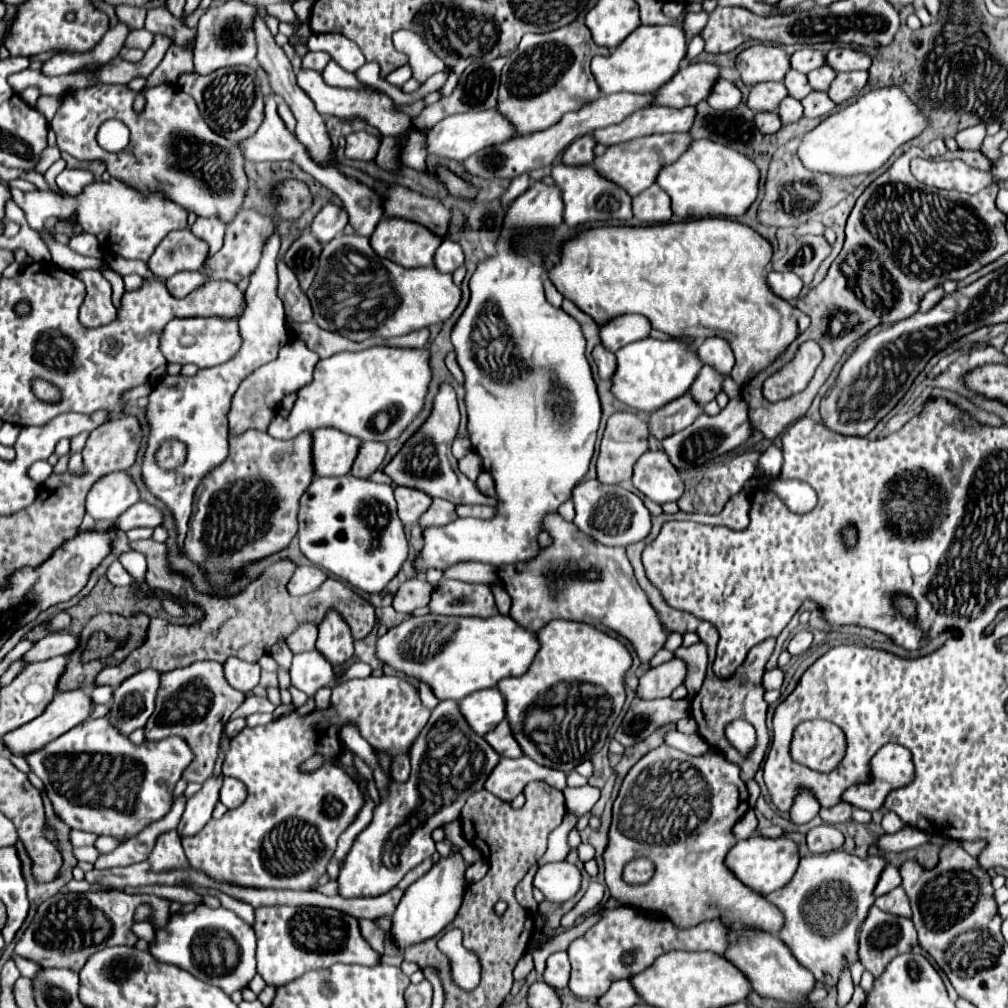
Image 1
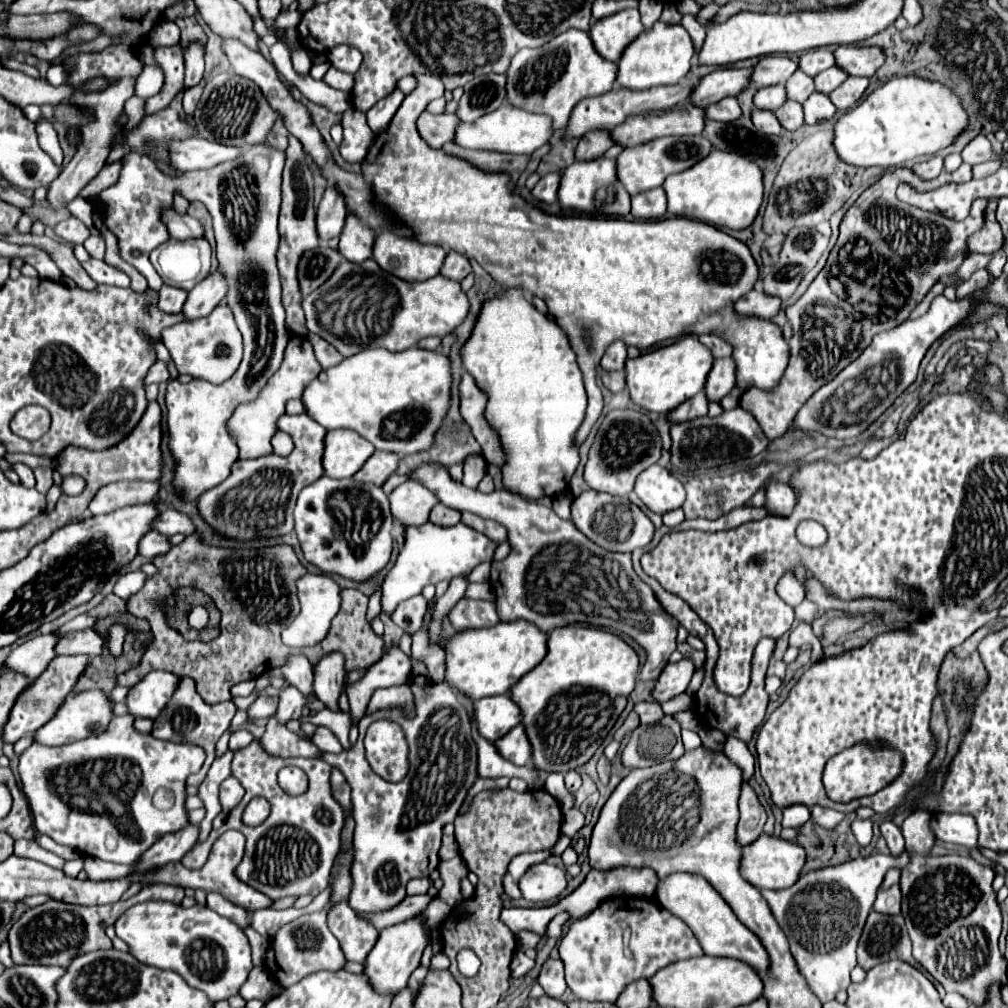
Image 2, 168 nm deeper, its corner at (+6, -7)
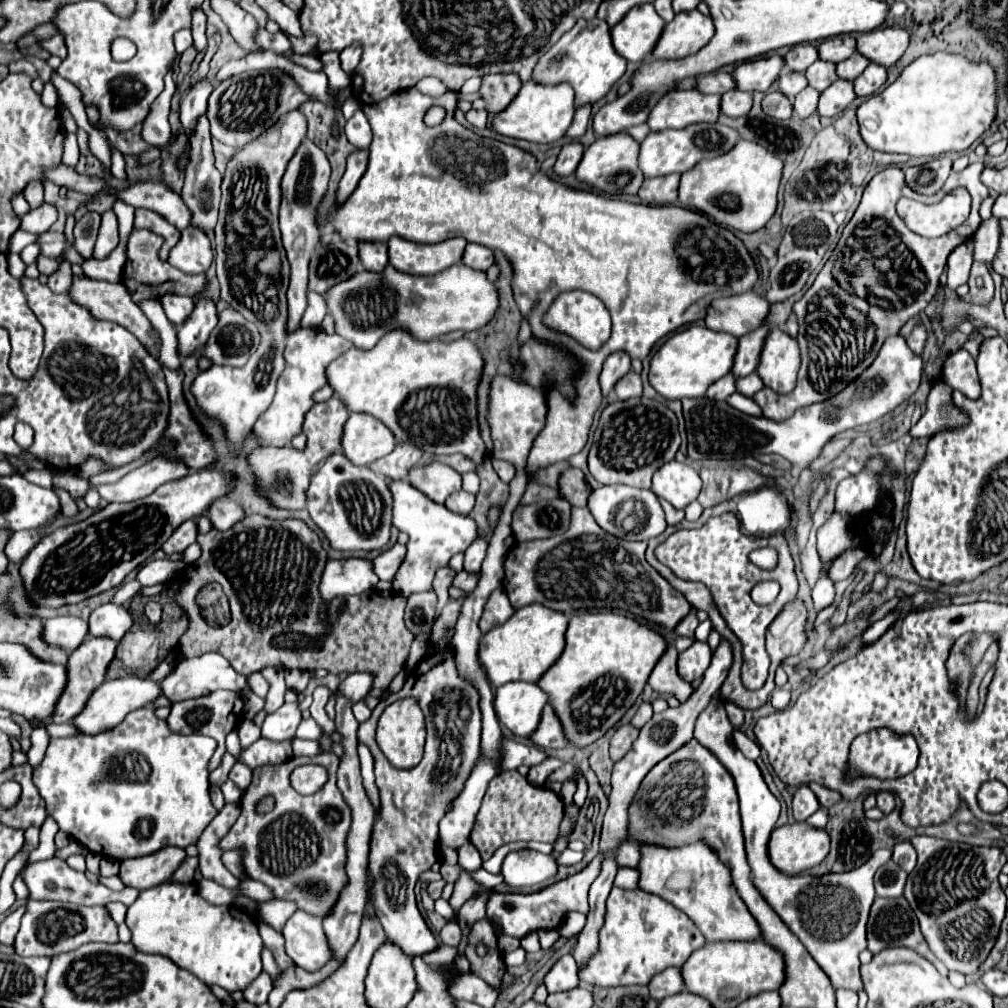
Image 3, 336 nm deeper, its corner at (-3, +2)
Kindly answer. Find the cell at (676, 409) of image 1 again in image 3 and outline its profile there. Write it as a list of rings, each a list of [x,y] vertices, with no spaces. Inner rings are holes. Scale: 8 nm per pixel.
[[[727,374],[725,378],[713,382],[713,386],[709,386],[709,390],[705,392],[705,398],[713,398],[713,400],[725,400],[729,394],[735,392],[735,376]]]

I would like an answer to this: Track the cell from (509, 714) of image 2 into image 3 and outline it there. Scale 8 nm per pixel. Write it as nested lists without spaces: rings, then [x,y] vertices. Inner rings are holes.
[[[509,682],[495,692],[495,712],[499,722],[517,738],[529,738],[537,728],[547,694],[529,682]]]

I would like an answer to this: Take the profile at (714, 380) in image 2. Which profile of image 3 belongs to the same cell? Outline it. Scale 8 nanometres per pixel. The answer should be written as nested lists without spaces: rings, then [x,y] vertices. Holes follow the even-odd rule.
[[[761,326],[745,336],[739,338],[739,346],[737,346],[737,354],[735,354],[735,360],[733,360],[733,370],[731,374],[741,378],[741,376],[747,376],[751,372],[755,372],[757,364],[759,364],[759,352],[761,352],[761,346],[763,346],[763,340],[767,336],[767,326]]]

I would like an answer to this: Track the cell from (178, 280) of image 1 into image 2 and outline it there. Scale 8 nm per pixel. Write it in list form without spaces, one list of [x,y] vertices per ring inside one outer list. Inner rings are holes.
[[[164,285],[164,287],[158,291],[158,309],[164,311],[164,313],[170,313],[170,315],[180,313],[186,297],[188,297],[186,291],[180,291],[178,287],[168,287],[168,285]]]

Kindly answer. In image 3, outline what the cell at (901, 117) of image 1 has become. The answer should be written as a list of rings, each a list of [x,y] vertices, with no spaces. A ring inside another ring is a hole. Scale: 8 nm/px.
[[[929,54],[911,62],[883,92],[869,96],[857,108],[859,134],[871,150],[907,156],[939,156],[969,148],[995,118],[995,72],[989,64],[973,64],[955,54]]]

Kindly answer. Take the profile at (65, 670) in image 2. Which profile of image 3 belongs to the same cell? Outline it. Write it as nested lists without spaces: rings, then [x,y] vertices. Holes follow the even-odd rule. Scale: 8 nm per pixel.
[[[87,636],[85,642],[81,642],[81,646],[77,650],[73,650],[73,654],[69,656],[69,662],[67,662],[69,682],[65,684],[65,690],[61,692],[61,698],[59,698],[57,706],[53,708],[53,718],[49,718],[49,724],[69,722],[83,710],[89,694],[105,680],[105,670],[115,656],[115,648],[117,648],[117,642],[111,640],[111,638],[91,638],[91,636]]]

